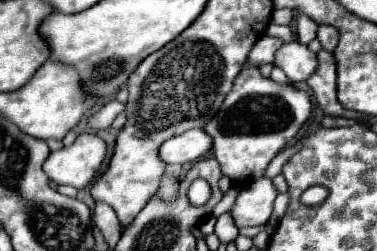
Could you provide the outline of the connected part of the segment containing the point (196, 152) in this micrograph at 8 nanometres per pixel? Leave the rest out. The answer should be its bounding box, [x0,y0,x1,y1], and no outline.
[158,129,212,163]

